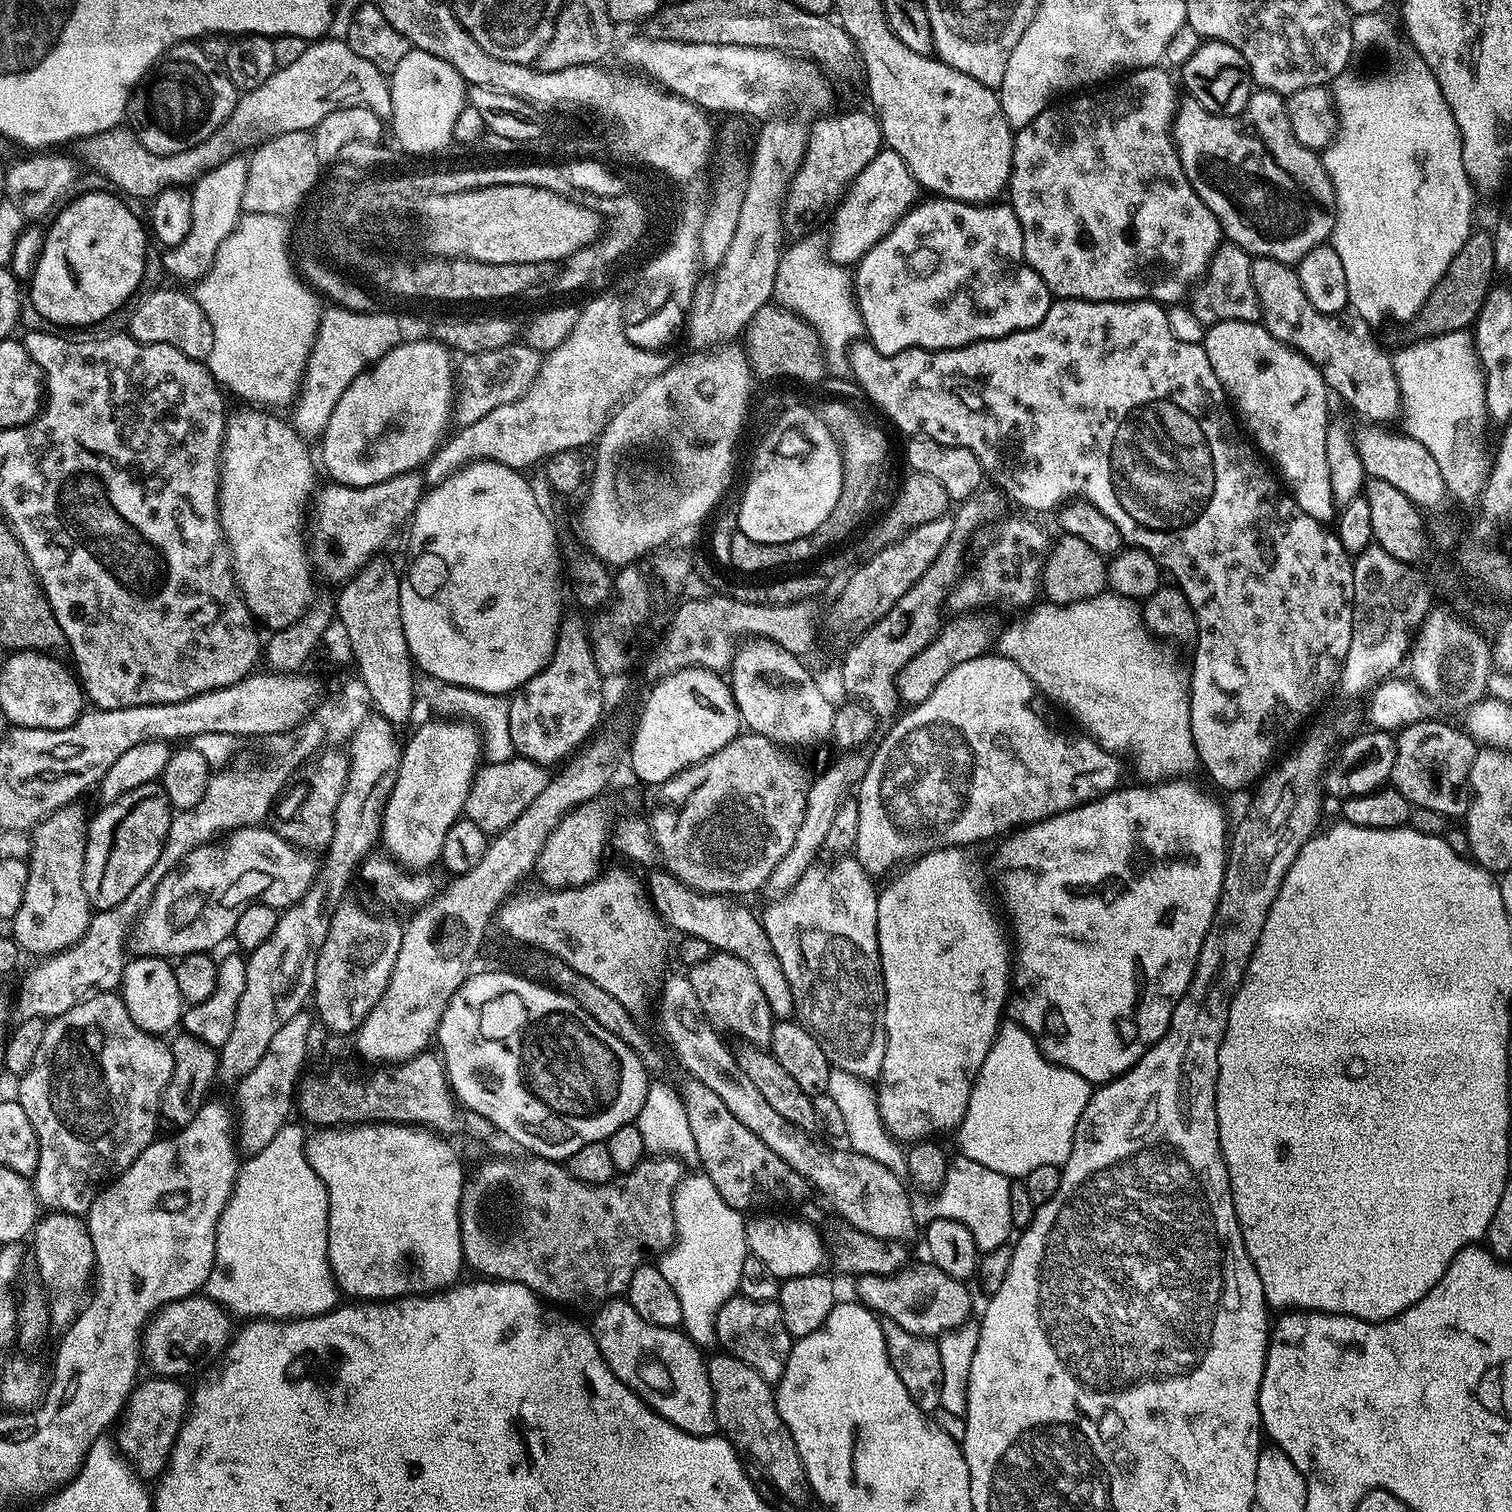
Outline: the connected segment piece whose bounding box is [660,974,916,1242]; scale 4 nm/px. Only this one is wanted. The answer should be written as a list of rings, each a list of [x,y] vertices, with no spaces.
[[[687,975],[672,976],[668,981],[665,979],[663,988],[664,993],[660,996],[660,1026],[672,1042],[681,1064],[693,1079],[714,1090],[722,1098],[723,1105],[743,1126],[778,1154],[778,1158],[804,1176],[817,1193],[820,1191],[836,1207],[841,1221],[852,1224],[879,1240],[909,1242],[915,1238],[916,1216],[912,1213],[909,1189],[904,1180],[900,1181],[891,1172],[888,1164],[866,1158],[844,1146],[831,1148],[830,1145],[815,1140],[811,1131],[782,1118],[782,1114],[775,1112],[766,1103],[762,1090],[750,1082],[749,1076],[742,1074],[742,1066],[738,1066],[735,1051],[724,1045],[724,1040],[720,1037],[723,1035],[704,1015],[698,994],[694,994],[694,986],[690,986]]]

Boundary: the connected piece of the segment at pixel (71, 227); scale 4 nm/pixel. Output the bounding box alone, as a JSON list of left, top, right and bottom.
[32,192,150,324]

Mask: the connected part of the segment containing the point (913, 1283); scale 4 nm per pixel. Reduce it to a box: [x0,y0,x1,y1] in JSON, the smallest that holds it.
[855,1262,973,1338]

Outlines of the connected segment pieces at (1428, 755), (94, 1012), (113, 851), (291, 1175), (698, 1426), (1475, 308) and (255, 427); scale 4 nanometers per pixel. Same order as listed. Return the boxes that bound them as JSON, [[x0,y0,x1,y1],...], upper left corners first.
[[1391,718,1480,818],[18,992,174,1217],[84,783,174,910],[206,1124,337,1320],[590,1298,717,1435],[1407,230,1497,341],[218,406,317,630]]

